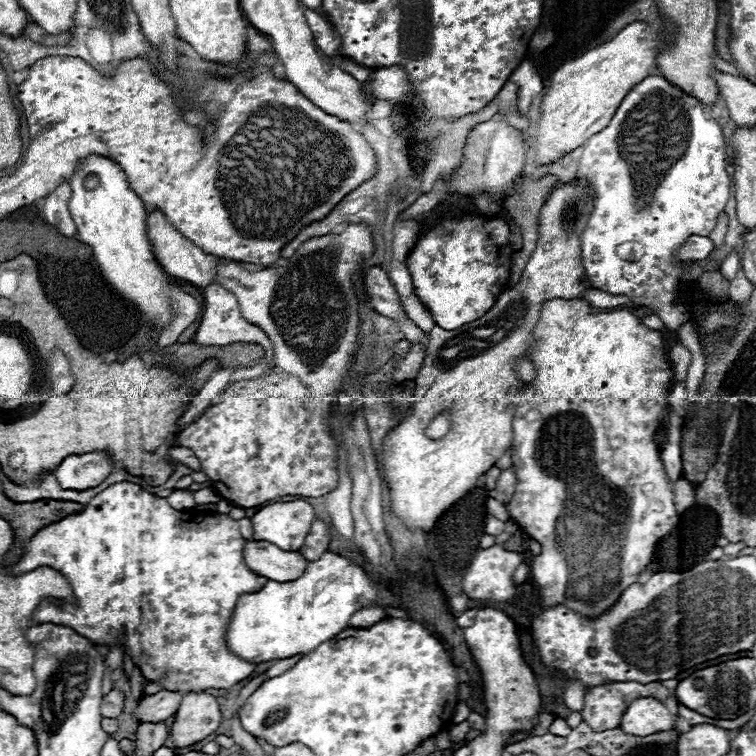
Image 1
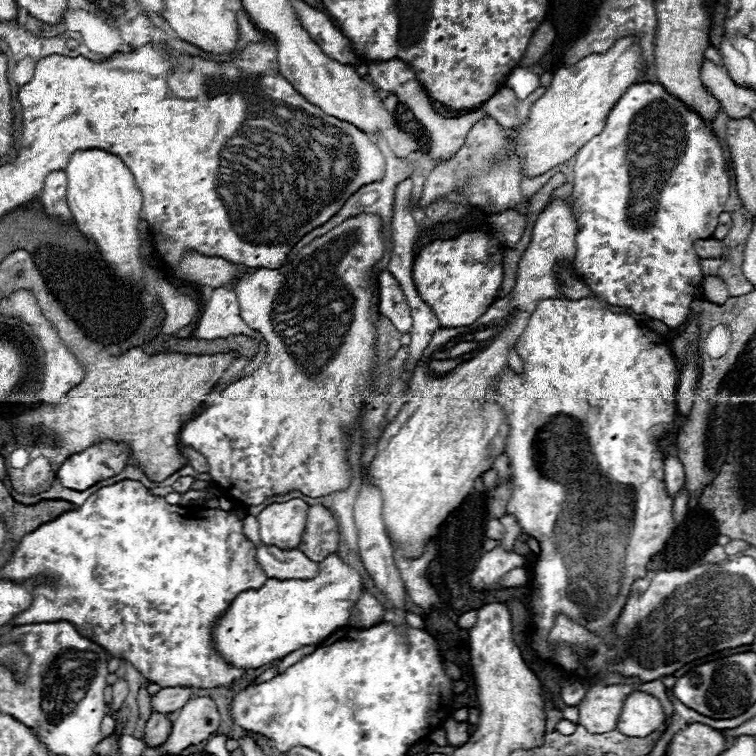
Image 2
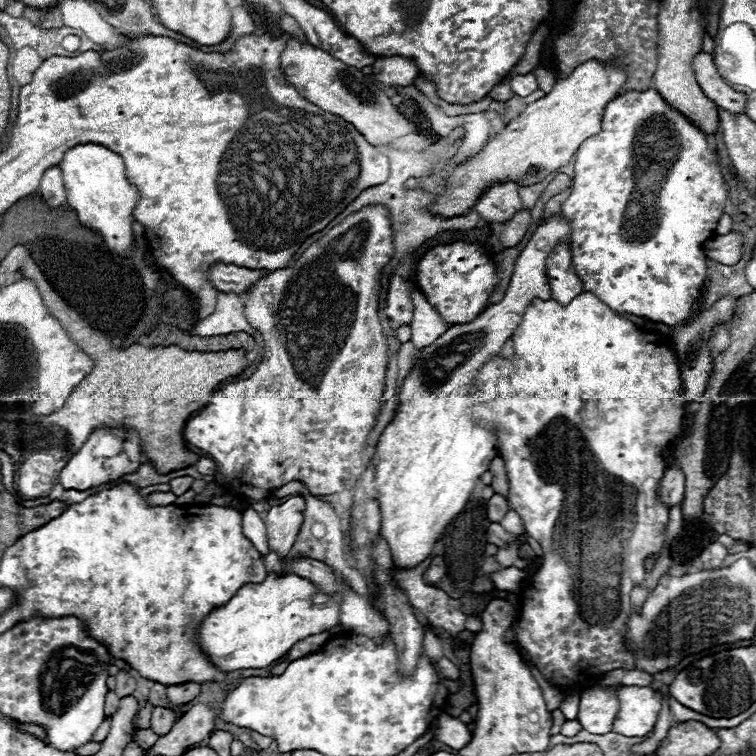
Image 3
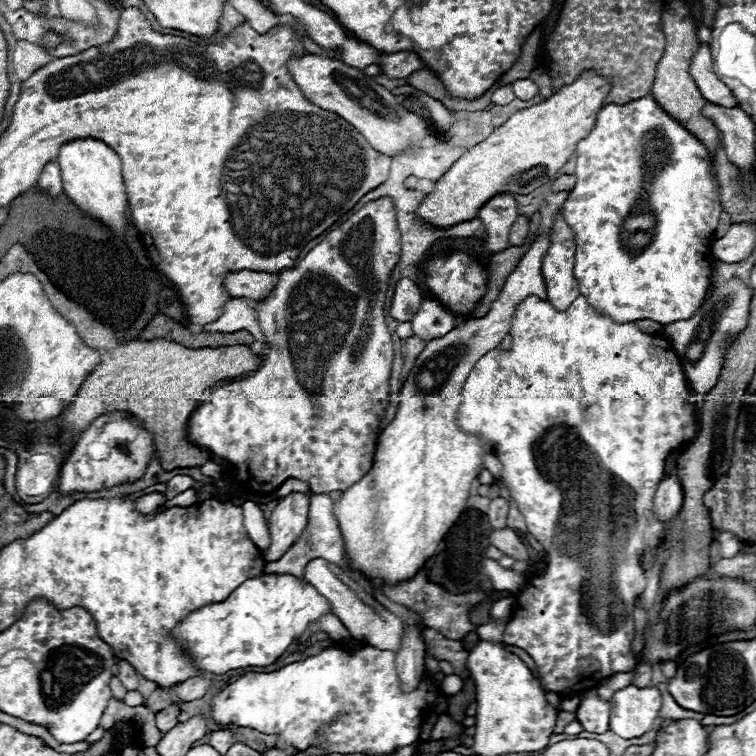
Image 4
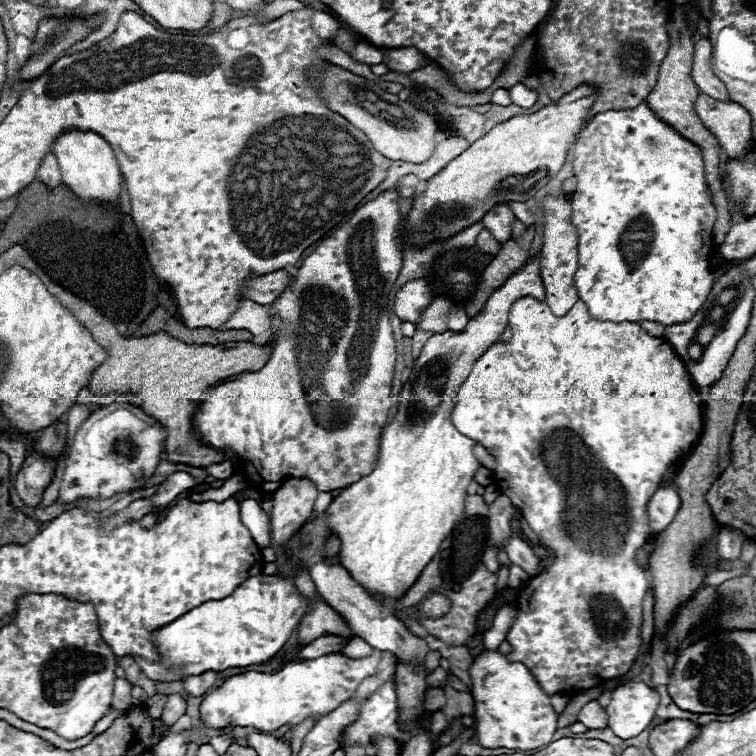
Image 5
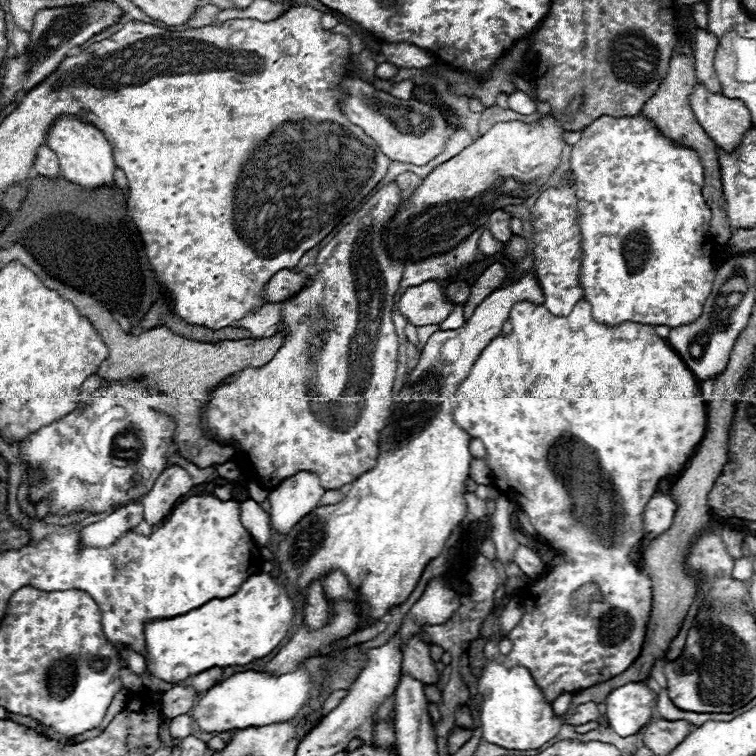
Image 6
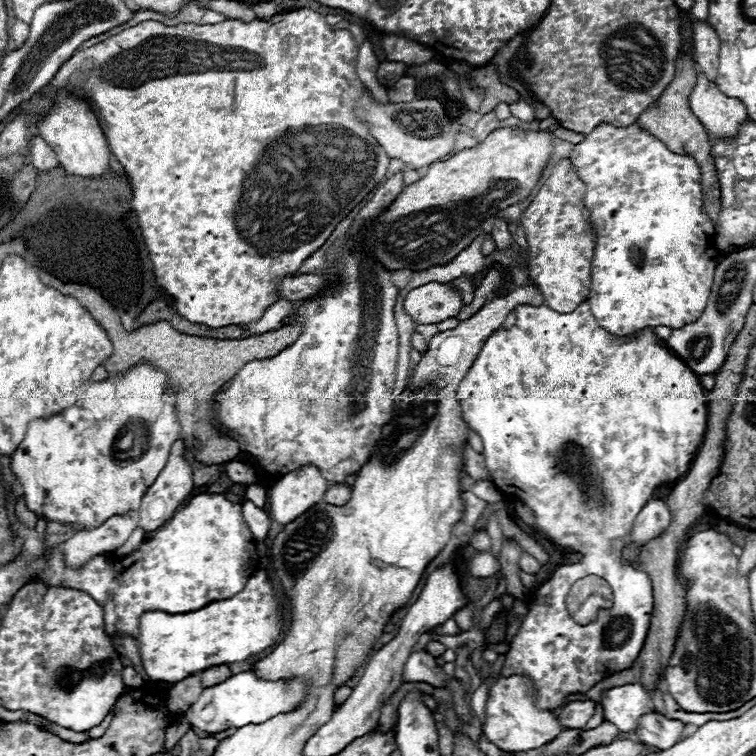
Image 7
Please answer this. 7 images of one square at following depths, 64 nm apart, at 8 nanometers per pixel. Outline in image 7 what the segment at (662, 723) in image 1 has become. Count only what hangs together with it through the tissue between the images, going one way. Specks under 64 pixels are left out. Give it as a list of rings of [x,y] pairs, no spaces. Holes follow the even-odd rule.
[[[642,684],[610,688],[602,694],[602,708],[604,718],[612,722],[622,734],[634,732],[638,720],[654,710],[650,694]]]

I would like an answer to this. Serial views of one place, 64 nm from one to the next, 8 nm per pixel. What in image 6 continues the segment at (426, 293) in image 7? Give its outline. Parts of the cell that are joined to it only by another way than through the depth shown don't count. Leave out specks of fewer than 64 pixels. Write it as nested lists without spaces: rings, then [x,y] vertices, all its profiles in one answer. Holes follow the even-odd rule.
[[[434,280],[406,288],[398,300],[398,310],[402,310],[414,326],[440,324],[452,312],[452,306],[454,302],[444,296],[442,288]]]

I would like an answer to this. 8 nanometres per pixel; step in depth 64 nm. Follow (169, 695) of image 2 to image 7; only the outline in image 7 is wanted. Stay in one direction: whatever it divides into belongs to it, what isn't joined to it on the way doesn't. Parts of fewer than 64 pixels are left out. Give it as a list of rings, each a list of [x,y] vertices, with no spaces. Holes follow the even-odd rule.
[[[222,664],[222,666],[212,666],[212,668],[208,668],[208,670],[204,670],[204,672],[200,674],[200,678],[202,678],[202,688],[220,684],[220,682],[224,682],[224,680],[230,678],[230,676],[232,676],[232,674],[230,674],[230,668],[228,668],[226,664]]]

